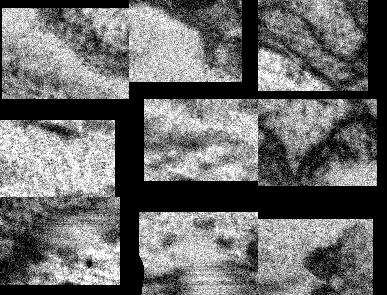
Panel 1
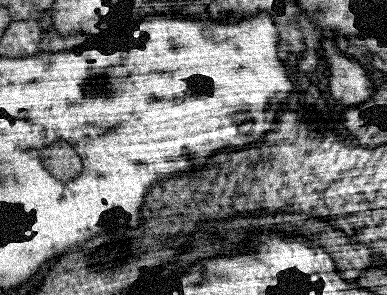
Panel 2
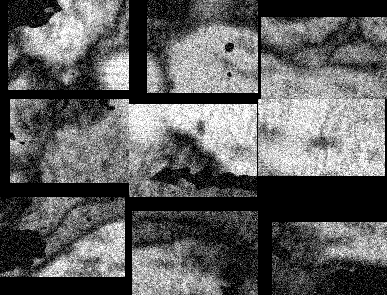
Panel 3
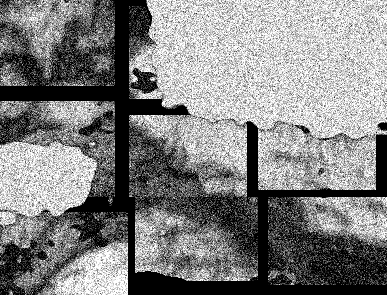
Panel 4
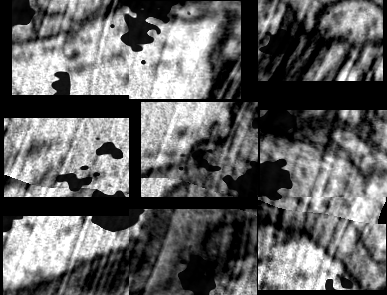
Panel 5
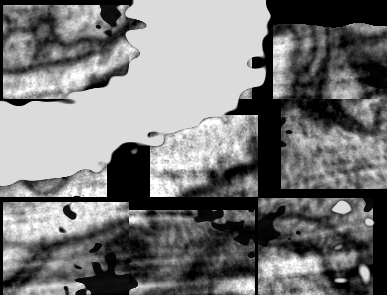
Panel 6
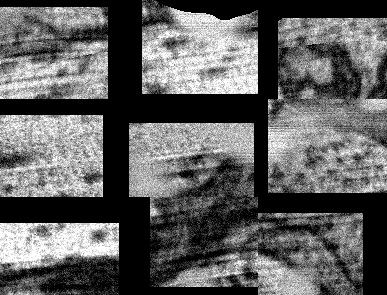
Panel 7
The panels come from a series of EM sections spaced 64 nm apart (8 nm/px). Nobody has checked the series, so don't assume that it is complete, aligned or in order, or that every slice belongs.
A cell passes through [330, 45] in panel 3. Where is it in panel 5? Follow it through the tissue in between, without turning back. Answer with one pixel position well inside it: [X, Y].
[45, 26]

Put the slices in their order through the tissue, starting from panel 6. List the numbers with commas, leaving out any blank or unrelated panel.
6, 2, 5, 7, 4, 1, 3

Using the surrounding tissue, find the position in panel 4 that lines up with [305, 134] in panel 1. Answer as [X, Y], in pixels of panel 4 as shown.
[41, 46]

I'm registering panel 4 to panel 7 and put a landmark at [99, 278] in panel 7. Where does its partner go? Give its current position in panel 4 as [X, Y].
[326, 257]

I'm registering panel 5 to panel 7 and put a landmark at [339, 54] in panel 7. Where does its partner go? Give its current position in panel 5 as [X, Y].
[283, 15]

